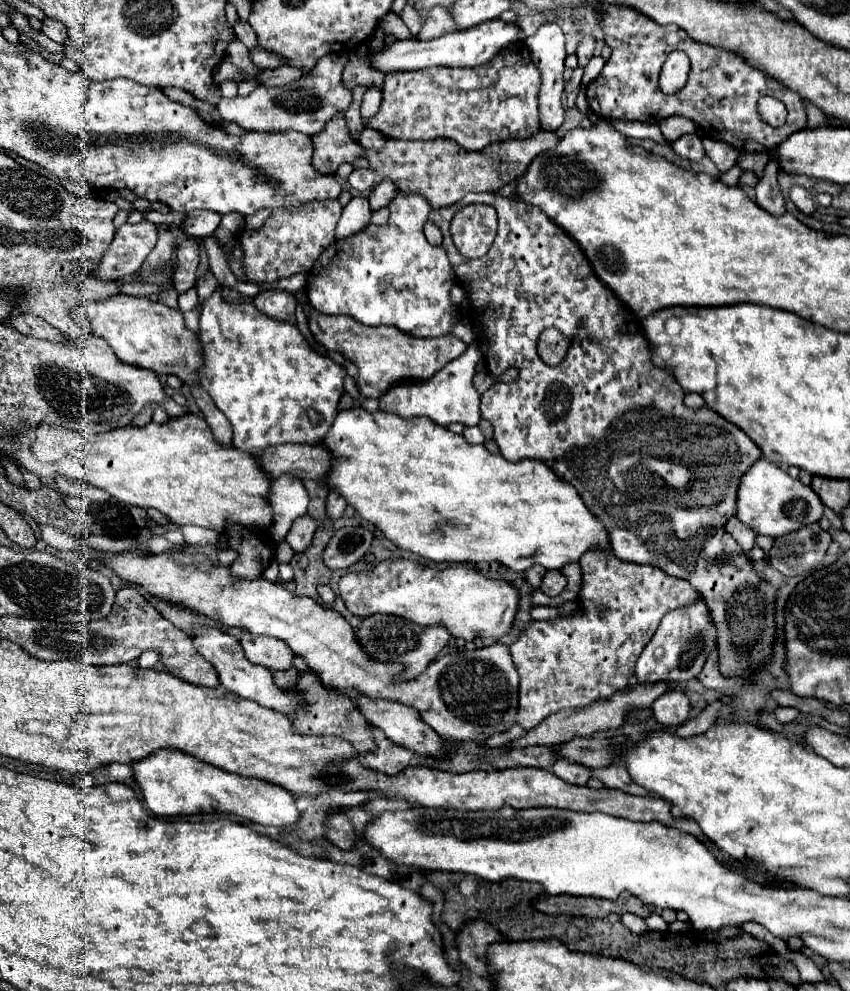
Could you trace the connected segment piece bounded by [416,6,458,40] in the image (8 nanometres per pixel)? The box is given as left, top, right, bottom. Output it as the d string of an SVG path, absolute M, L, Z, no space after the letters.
M436 6L432 8L432 12L428 14L422 30L418 32L418 40L432 40L432 38L440 38L444 34L450 34L450 32L456 32L456 24L452 22L450 14L446 8L442 6Z

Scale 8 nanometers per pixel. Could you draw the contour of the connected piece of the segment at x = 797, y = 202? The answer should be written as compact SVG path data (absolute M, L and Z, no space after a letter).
M792 186L792 188L790 188L790 200L794 202L794 206L796 206L800 212L804 212L804 214L812 214L812 212L814 212L816 202L814 202L814 196L812 196L810 190L804 190L804 188L800 188L800 186Z

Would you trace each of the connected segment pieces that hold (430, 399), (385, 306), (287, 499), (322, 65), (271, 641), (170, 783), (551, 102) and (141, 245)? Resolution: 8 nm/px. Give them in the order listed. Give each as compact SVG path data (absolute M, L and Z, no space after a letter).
M470 344L466 352L456 358L456 362L450 362L442 370L438 370L432 378L424 382L398 382L392 384L392 390L386 390L384 396L378 398L378 404L384 412L394 412L402 418L412 416L426 416L432 418L440 426L448 426L452 422L460 422L464 426L476 426L480 422L480 396L472 386L474 368L480 362L482 352L478 346Z
M398 192L384 226L368 224L362 232L328 246L308 274L310 304L318 312L346 314L366 326L386 324L420 338L444 336L458 316L448 298L456 276L446 250L432 246L424 236L430 210L422 196Z
M284 474L271 481L268 504L274 512L274 524L270 528L270 534L272 538L276 538L276 542L282 542L292 522L306 514L308 494L300 480Z
M328 54L318 60L312 74L280 88L258 86L248 96L220 98L216 104L218 112L222 112L224 122L236 122L244 130L254 132L286 132L296 130L302 134L316 134L324 128L324 124L340 110L346 110L352 92L342 86L342 66L348 64L348 54Z
M244 630L240 634L240 646L244 650L244 656L250 662L260 664L268 670L288 670L292 666L294 654L278 638L256 636L256 634Z
M158 750L144 758L144 762L132 762L132 772L148 810L156 816L226 812L262 826L286 826L300 816L288 790L260 778L244 778L218 770L218 766L200 762L192 754L180 754L178 750Z
M543 24L538 28L536 34L528 36L526 46L532 54L532 60L536 62L538 70L540 70L540 92L538 92L538 110L540 110L540 122L544 130L556 130L562 120L564 120L564 106L562 106L562 92L564 92L564 80L562 80L562 72L564 72L564 60L566 60L565 37L560 30L558 24Z
M148 220L118 228L110 248L94 268L98 280L122 282L134 276L156 244L156 226Z

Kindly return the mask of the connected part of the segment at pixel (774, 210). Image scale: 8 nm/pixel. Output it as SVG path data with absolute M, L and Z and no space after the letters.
M770 160L764 168L760 182L756 184L756 202L768 214L782 216L786 212L786 200L778 188L776 178L778 178L778 164L774 160Z

